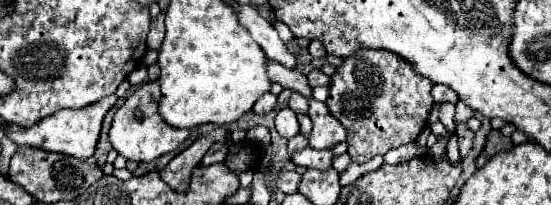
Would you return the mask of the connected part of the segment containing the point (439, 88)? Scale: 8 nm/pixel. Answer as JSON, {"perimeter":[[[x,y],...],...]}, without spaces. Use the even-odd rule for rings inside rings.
{"perimeter":[[[434,84],[432,96],[434,96],[436,102],[452,102],[452,104],[458,102],[458,94],[454,90],[450,90],[448,86],[444,86],[444,84]]]}

